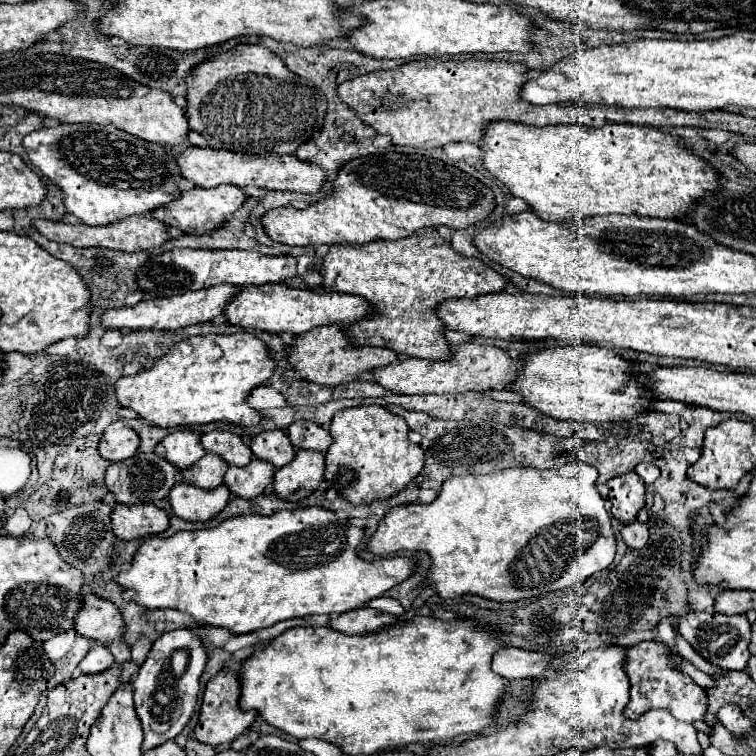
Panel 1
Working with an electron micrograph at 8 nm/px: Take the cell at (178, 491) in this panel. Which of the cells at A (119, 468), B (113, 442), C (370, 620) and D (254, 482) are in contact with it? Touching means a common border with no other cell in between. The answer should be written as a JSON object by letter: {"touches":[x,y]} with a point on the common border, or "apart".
{"A":{"touches":[171,488]},"B":"apart","C":"apart","D":{"touches":[228,488]}}

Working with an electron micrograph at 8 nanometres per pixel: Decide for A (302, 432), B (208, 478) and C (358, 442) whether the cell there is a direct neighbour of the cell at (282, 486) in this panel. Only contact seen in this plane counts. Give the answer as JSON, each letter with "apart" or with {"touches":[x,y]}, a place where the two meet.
{"A":{"touches":[311,449]},"B":"apart","C":{"touches":[324,465]}}

